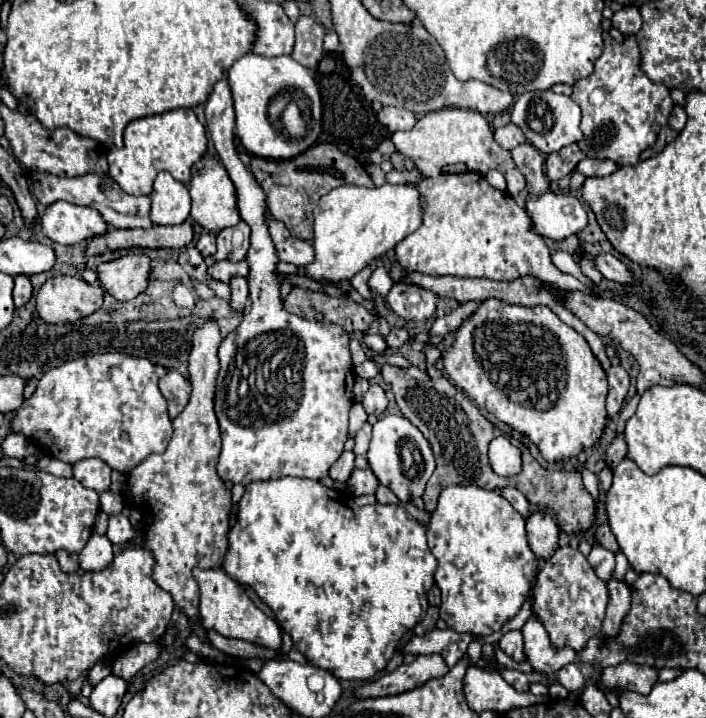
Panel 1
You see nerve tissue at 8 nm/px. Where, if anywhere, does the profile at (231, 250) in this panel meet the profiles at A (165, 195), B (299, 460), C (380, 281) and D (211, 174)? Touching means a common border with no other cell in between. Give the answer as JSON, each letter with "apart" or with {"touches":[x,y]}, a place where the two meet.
{"A":"apart","B":{"touches":[249,238]},"C":"apart","D":{"touches":[228,226]}}

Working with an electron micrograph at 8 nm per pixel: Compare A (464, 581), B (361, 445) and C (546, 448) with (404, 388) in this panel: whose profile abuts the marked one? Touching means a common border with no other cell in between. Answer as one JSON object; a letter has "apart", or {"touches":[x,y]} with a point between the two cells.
{"A":{"touches":[459,484]},"B":"apart","C":{"touches":[467,396]}}

